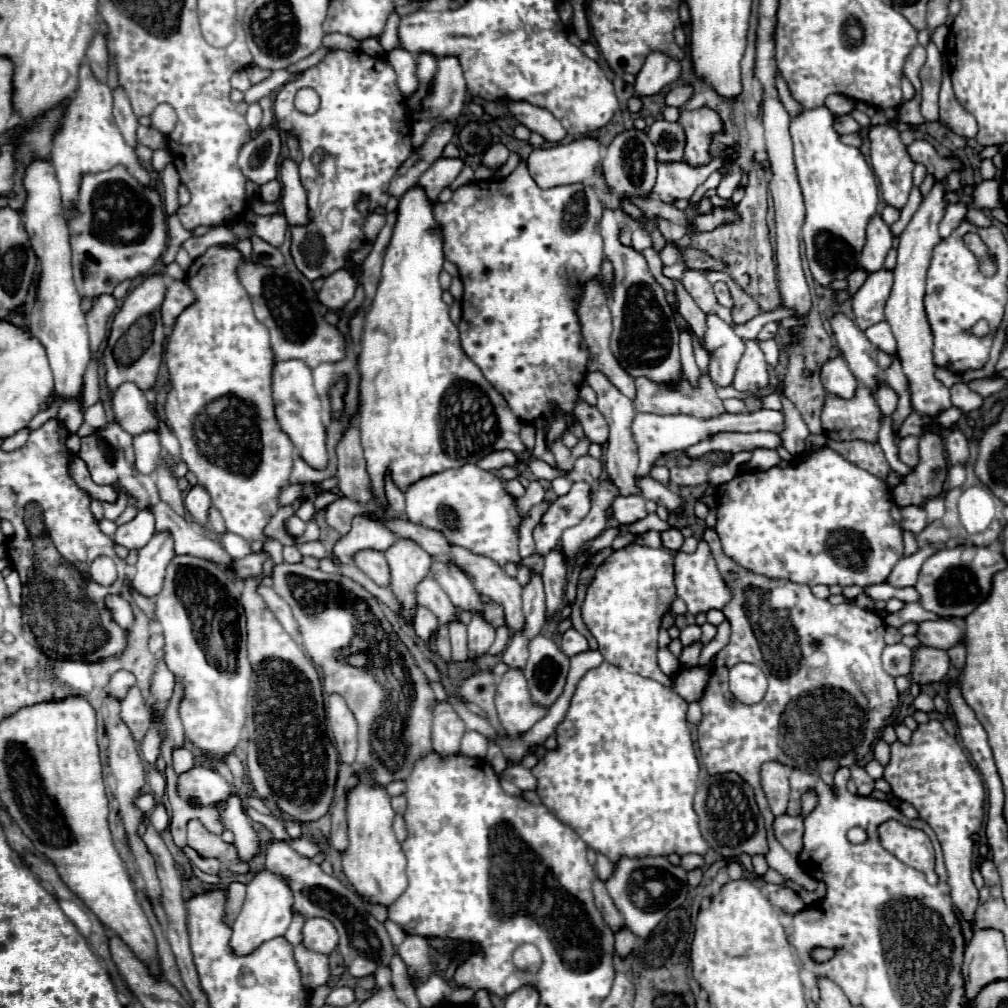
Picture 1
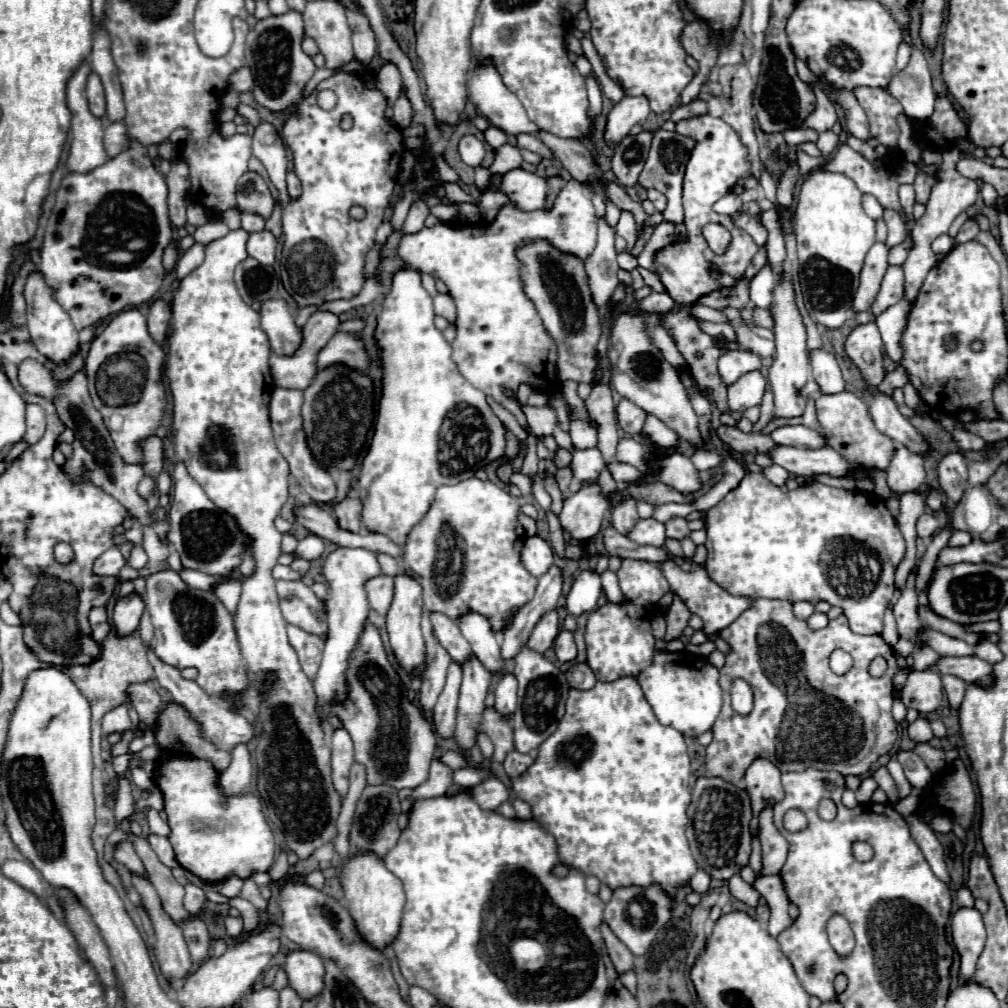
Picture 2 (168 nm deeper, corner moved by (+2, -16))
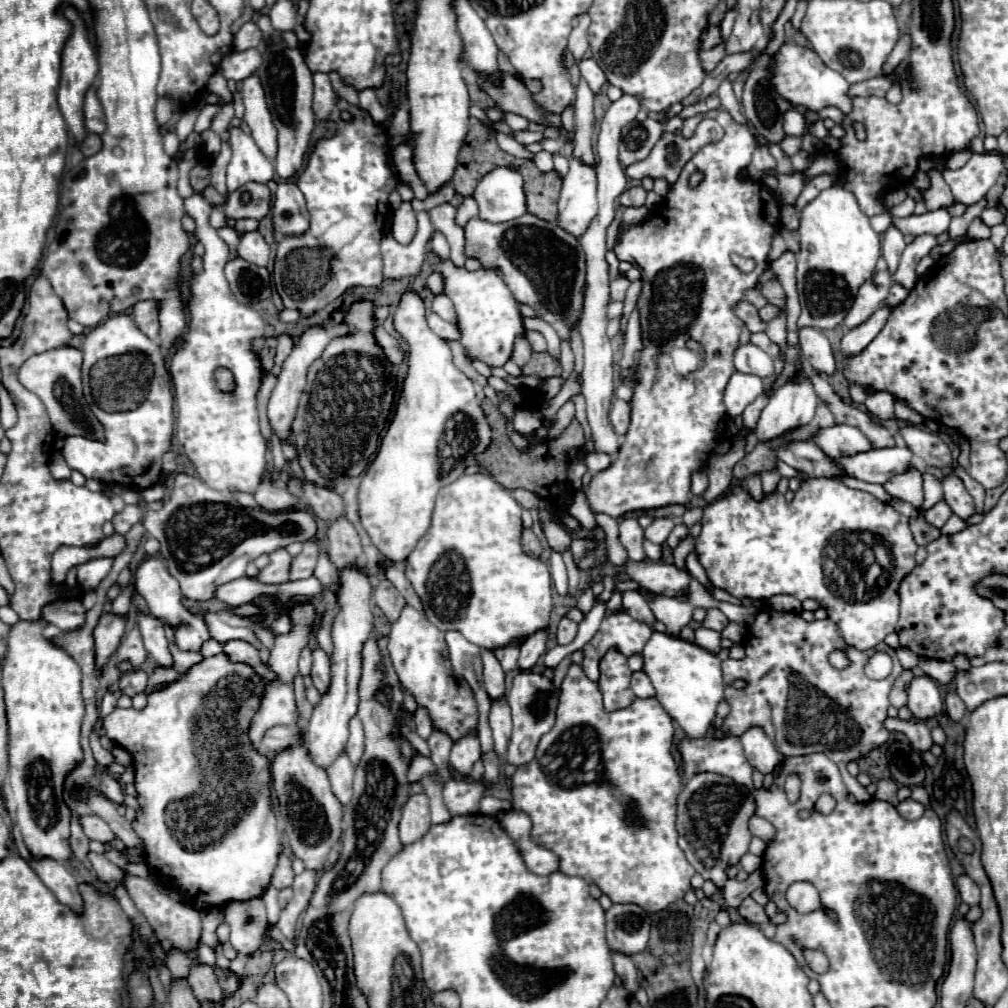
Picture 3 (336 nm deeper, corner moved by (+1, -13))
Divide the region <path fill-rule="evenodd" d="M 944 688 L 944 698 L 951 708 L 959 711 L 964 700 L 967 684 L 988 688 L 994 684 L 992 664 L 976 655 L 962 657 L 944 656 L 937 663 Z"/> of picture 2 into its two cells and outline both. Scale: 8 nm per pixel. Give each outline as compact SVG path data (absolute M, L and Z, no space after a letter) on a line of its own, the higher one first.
M976 655L962 657L944 656L937 663L940 675L952 675L967 684L975 684L979 688L988 688L994 684L994 668L992 664L981 660Z
M941 675L944 688L944 698L951 708L959 711L960 705L964 700L967 685L960 678L952 675Z

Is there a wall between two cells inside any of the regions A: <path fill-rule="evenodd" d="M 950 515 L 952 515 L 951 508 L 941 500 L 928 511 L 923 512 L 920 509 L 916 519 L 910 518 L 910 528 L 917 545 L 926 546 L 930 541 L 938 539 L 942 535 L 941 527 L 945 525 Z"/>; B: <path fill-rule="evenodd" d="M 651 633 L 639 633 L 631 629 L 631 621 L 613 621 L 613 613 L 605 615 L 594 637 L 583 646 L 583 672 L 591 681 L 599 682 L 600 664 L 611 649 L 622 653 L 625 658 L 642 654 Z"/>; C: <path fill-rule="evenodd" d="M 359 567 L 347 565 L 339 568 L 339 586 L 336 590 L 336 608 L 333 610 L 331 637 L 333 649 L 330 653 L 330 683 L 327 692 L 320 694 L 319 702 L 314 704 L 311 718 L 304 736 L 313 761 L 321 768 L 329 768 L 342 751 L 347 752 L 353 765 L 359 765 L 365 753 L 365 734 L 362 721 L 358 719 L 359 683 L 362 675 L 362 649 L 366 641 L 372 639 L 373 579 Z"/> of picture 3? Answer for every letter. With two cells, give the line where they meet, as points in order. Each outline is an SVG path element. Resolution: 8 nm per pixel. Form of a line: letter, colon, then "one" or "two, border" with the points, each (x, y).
A: two, border (924, 512), (923, 517), (939, 530)
B: one
C: two, border (355, 715), (348, 723), (349, 733), (344, 750)

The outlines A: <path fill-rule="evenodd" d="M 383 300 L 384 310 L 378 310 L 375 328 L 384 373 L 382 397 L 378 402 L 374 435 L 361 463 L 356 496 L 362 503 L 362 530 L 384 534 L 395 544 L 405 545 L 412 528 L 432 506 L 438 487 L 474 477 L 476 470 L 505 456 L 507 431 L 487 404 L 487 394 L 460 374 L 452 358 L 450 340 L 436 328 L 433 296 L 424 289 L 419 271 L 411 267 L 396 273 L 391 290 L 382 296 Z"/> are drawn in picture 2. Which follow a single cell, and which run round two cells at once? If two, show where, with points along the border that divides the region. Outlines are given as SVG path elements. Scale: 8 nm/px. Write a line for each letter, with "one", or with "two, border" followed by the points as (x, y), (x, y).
A: one

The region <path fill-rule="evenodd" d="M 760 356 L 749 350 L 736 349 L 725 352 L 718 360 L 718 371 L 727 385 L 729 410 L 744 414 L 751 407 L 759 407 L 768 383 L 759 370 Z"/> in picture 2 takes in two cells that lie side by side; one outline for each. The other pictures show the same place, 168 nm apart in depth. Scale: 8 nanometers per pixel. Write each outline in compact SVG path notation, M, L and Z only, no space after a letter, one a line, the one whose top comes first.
M743 349L727 351L718 360L718 371L726 385L736 382L744 374L761 370L761 366L760 356Z
M760 371L740 376L736 382L727 385L727 403L729 410L744 414L751 407L759 407L768 383Z

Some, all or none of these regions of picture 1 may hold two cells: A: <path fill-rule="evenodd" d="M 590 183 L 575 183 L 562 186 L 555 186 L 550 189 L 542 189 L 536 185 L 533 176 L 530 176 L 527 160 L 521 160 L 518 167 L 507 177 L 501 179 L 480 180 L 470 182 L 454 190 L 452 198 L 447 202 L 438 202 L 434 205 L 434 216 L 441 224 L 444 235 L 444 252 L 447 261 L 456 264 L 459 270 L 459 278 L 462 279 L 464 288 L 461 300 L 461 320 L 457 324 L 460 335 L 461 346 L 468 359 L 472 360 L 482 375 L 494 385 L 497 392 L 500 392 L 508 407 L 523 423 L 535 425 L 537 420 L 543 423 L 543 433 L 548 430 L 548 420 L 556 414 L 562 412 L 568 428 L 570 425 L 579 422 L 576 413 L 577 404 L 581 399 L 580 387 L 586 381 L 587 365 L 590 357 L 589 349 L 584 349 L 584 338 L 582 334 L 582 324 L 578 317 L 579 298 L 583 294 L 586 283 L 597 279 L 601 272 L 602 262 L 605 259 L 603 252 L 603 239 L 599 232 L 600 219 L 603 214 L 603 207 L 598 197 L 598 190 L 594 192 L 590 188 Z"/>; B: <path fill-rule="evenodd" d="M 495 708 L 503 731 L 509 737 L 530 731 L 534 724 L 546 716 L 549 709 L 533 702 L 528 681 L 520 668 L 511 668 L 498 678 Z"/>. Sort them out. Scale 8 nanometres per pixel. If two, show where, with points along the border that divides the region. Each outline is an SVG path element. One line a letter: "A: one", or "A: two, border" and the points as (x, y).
A: one
B: one

